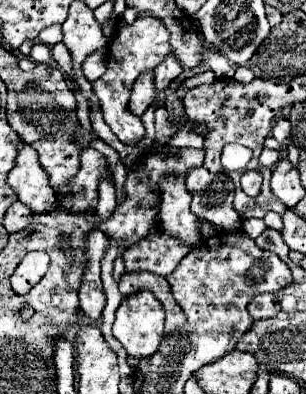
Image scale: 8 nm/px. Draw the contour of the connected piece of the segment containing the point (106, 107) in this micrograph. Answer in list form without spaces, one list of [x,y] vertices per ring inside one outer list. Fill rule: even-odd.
[[[141,16],[131,26],[121,22],[117,36],[113,36],[109,42],[107,72],[97,82],[93,82],[93,92],[101,100],[105,122],[111,126],[117,138],[127,146],[135,146],[145,138],[145,128],[141,124],[141,118],[127,110],[127,102],[129,102],[129,94],[135,84],[135,78],[139,78],[143,70],[155,70],[167,54],[169,54],[169,32],[157,18]]]

